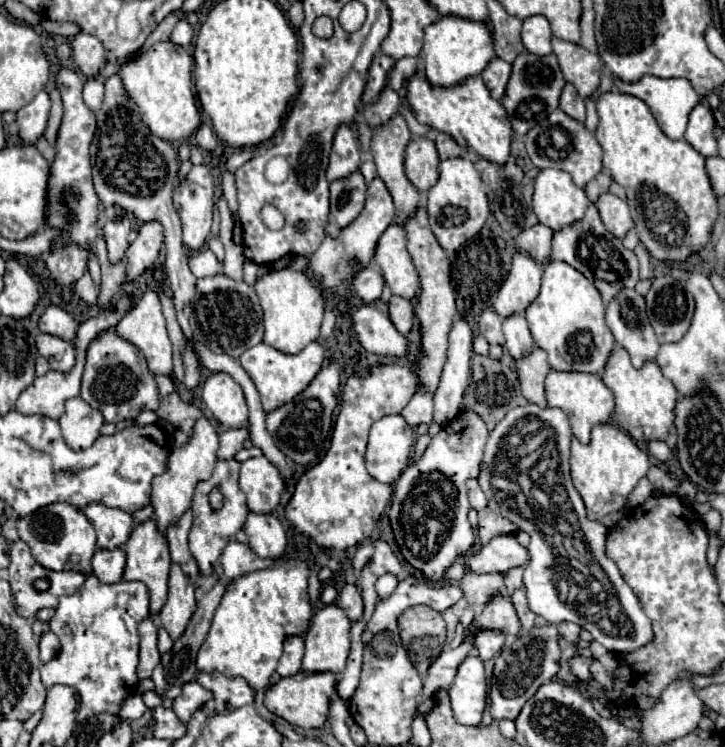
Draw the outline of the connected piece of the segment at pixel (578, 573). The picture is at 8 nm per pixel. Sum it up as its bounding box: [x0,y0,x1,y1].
[478,403,652,653]

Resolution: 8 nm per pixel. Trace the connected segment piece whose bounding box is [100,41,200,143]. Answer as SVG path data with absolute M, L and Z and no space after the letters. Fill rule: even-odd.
M164 41L156 43L146 55L130 59L124 65L106 63L100 73L104 77L118 73L124 81L124 87L138 103L142 111L142 121L150 127L154 135L174 143L190 139L192 133L200 127L200 113L196 109L196 99L192 93L192 63L194 59L184 47Z

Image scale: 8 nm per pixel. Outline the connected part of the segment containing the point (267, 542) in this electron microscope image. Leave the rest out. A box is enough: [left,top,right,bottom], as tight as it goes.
[244,511,288,557]

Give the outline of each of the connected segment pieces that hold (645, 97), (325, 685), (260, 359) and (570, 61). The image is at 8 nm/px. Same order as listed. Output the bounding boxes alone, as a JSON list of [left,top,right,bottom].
[[612,75,700,139],[264,671,336,729],[240,341,326,411],[552,37,602,99]]

